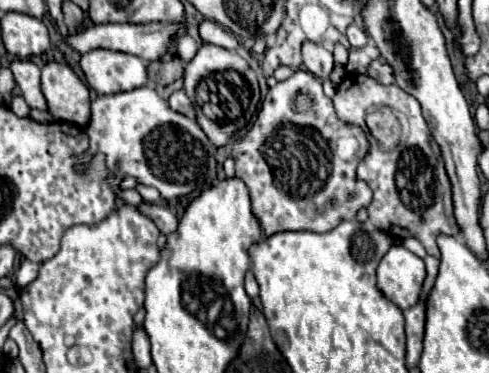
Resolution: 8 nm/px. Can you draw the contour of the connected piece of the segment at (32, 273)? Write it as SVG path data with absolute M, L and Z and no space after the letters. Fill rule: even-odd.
M23 260L19 270L17 270L17 286L23 288L27 286L29 282L33 282L37 278L37 272L39 272L39 264L37 262L31 262L31 260Z

